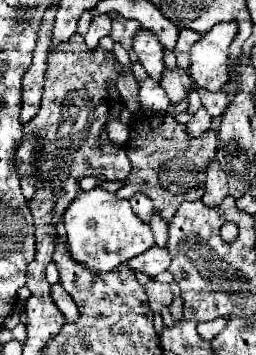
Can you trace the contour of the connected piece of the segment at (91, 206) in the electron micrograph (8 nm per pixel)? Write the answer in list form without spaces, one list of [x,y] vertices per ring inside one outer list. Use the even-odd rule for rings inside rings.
[[[101,188],[79,194],[63,216],[71,256],[97,272],[115,270],[119,264],[149,250],[155,240],[149,224],[143,224],[129,206],[129,200],[119,200]]]

